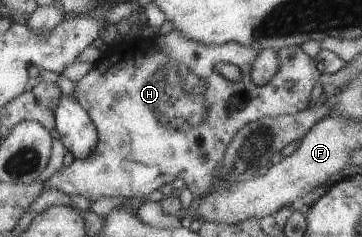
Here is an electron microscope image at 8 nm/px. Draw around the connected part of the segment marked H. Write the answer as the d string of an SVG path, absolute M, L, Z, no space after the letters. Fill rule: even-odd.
M174 29L165 36L157 37L156 39L158 42L150 51L149 46L139 46L139 44L145 44L145 40L143 40L143 42L141 42L141 40L139 40L139 42L137 42L138 40L134 40L131 44L127 44L127 46L124 46L123 43L119 43L112 50L104 52L98 61L92 64L91 70L89 70L85 76L81 76L81 78L73 84L74 99L79 103L79 106L84 107L89 118L92 119L92 122L95 124L99 142L94 153L89 154L85 160L74 158L69 166L62 165L51 178L47 178L47 180L43 182L44 190L55 188L55 190L59 190L59 192L63 192L63 194L67 196L83 196L83 198L86 198L88 201L95 198L115 198L117 196L121 196L121 198L146 199L153 190L157 190L160 186L163 186L163 184L171 183L172 180L178 178L181 182L183 181L185 187L190 190L193 196L201 197L205 192L213 190L211 188L213 182L215 182L213 174L216 173L216 168L220 164L221 158L224 157L225 150L228 148L228 145L231 144L232 138L235 136L237 130L241 129L241 126L264 116L274 117L282 114L299 113L300 110L305 109L311 104L311 101L315 99L320 80L320 72L317 70L313 58L303 52L301 47L284 47L283 49L277 50L277 58L280 58L279 68L270 78L269 82L265 82L265 84L261 85L254 83L251 78L252 65L256 62L256 58L260 54L259 51L253 50L252 47L243 46L235 42L225 42L211 46L211 44L195 42L195 40L191 38L185 38L181 35L181 32ZM219 62L237 66L241 72L240 79L230 81L225 79L218 72L215 72L214 66ZM290 80L293 81L292 87L290 89L284 88L284 83Z

